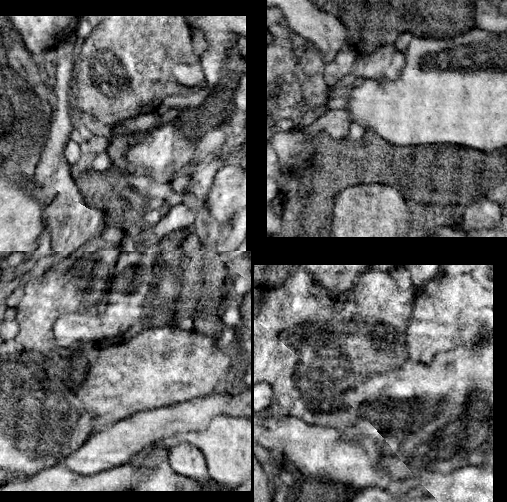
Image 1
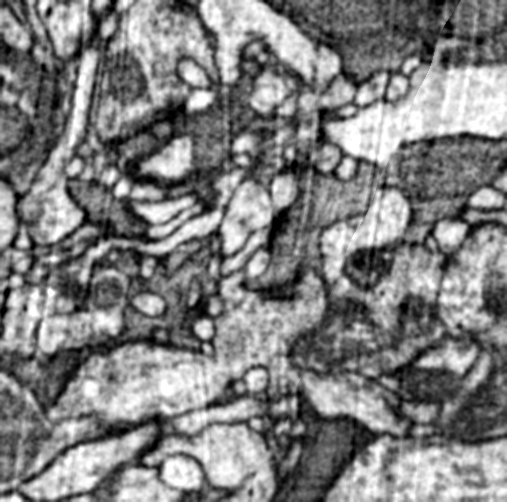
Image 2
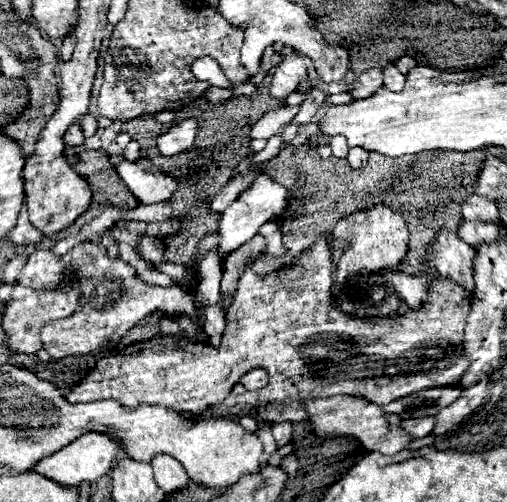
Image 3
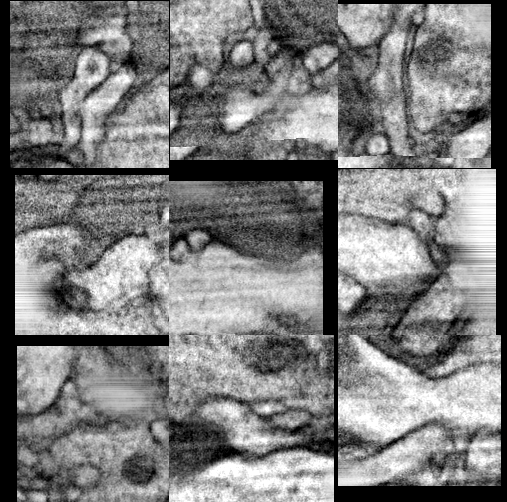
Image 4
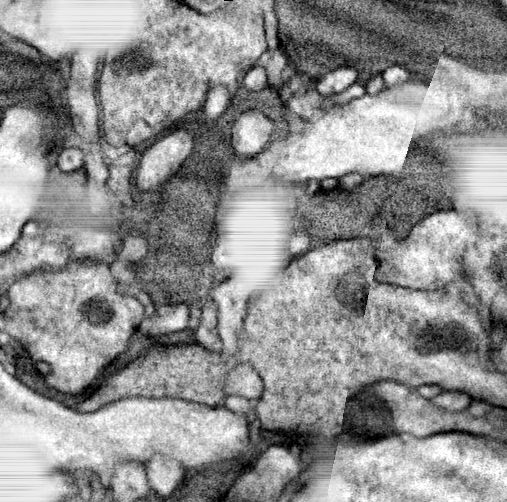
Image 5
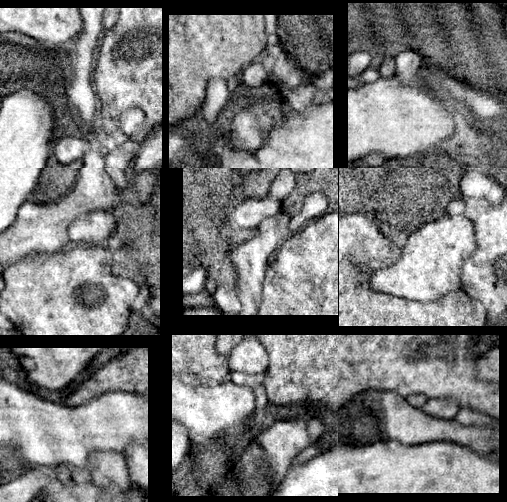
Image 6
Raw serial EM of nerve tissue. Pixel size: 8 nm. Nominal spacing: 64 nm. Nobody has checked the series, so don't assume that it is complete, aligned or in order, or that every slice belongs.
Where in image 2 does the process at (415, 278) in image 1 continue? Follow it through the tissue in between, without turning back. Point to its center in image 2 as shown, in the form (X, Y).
(451, 233)

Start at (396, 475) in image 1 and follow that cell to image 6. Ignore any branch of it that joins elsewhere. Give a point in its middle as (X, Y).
(444, 408)

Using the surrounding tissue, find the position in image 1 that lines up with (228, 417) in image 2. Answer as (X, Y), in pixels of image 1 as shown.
(234, 409)

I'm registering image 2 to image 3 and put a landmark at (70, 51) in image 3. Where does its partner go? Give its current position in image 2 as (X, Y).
(76, 74)

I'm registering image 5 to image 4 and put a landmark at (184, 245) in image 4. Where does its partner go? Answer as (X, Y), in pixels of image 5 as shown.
(382, 82)

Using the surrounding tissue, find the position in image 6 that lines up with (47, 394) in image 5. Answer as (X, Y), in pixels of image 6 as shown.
(29, 388)

